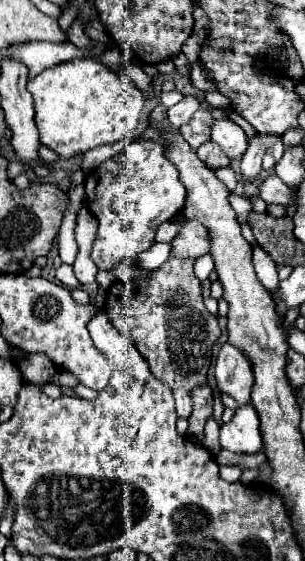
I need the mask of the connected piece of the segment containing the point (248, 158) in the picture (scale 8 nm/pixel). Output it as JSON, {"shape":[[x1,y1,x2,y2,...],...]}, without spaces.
{"shape":[[258,134,256,138,250,140,250,146,244,152,244,156,242,156,240,172,242,172,244,180,252,182,252,180,258,178,258,174,262,170,262,156,264,156,264,150,268,146,274,146,274,158,276,158,276,162,282,158,284,146,282,146,280,136,262,136,262,134]]}

